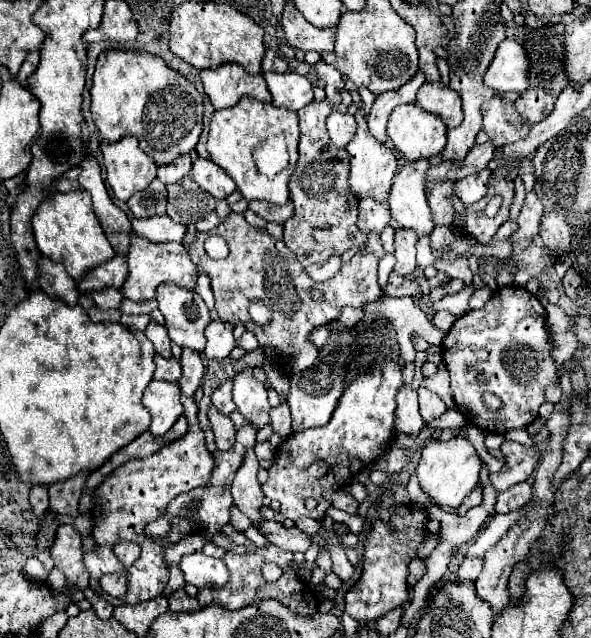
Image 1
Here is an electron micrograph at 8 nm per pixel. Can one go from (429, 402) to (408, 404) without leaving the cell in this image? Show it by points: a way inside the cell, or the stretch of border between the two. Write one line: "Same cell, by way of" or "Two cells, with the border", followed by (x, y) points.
Two cells, with the border (417, 391), (419, 401), (419, 412), (422, 416), (422, 419), (424, 420), (426, 427)

